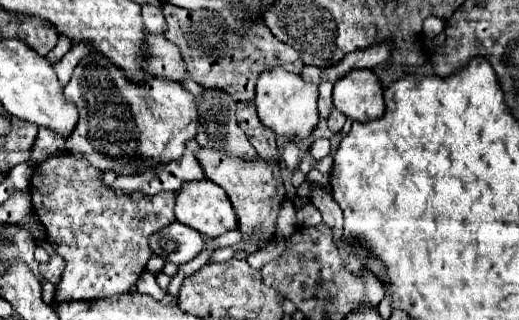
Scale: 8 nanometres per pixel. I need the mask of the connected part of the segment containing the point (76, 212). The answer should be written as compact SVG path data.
M64 153L64 157L58 159L46 159L36 165L30 181L30 193L34 211L46 227L48 243L66 261L62 279L56 285L56 303L112 299L116 295L128 293L152 255L148 249L148 237L174 221L174 193L158 193L140 201L132 201L128 195L116 195L112 187L102 185L102 177L96 177L96 173L92 173L84 161L76 161L76 157L70 153Z

